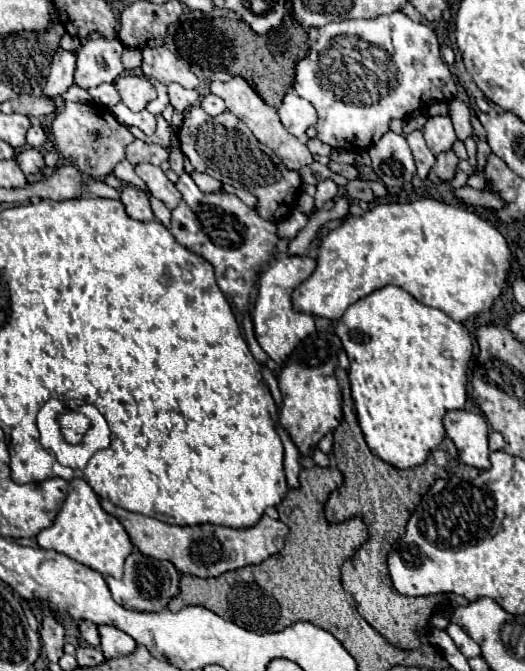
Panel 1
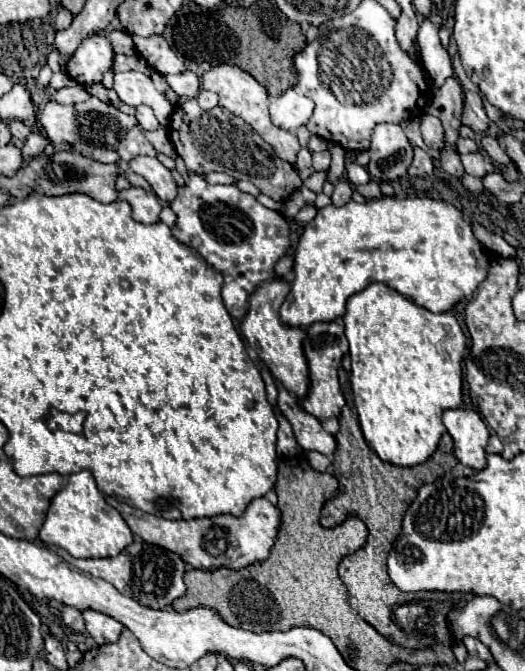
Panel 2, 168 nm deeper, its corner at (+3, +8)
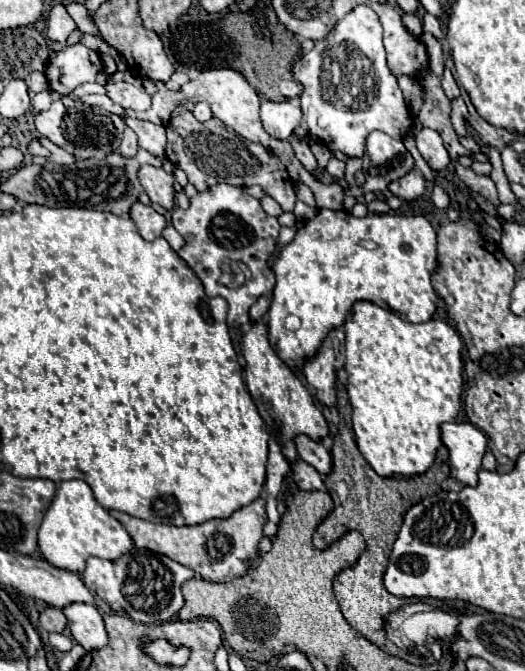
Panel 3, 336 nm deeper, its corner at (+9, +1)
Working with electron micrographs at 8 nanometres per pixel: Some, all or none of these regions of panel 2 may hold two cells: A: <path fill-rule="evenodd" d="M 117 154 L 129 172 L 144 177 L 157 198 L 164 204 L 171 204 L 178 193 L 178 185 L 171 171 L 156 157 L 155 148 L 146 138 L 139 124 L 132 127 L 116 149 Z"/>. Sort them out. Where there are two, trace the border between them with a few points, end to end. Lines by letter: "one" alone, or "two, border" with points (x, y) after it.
A: two, border (155, 156), (139, 154), (126, 164)

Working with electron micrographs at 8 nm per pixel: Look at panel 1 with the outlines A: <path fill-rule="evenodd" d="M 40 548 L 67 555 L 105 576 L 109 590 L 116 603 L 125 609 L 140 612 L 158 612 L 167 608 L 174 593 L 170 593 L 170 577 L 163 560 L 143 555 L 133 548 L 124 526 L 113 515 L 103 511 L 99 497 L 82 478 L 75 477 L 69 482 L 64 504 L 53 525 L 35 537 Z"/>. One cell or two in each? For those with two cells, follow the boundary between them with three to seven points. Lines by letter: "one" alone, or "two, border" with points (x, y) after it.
A: two, border (133, 548), (124, 559), (122, 575), (117, 579), (109, 575), (105, 576)

